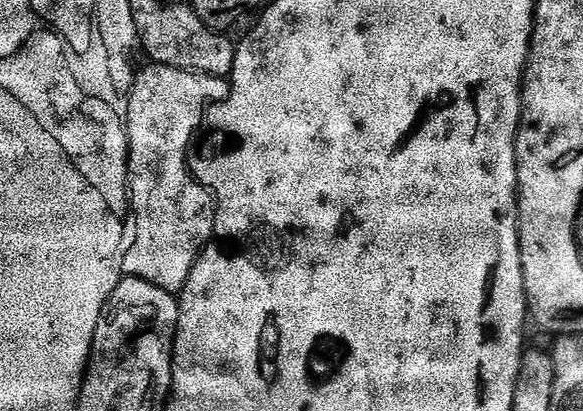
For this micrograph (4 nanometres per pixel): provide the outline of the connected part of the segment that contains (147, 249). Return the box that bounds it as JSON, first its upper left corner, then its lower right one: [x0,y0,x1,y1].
[120,65,231,295]

